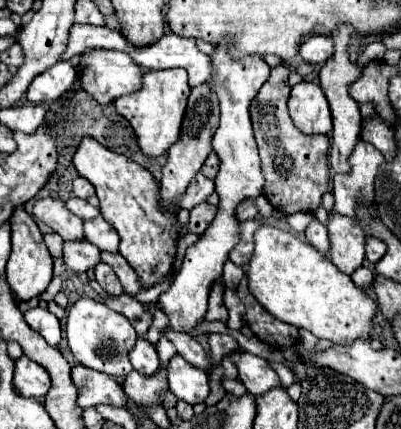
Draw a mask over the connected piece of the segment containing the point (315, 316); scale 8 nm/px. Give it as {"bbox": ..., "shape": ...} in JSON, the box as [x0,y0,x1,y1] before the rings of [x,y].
{"bbox":[247,225,377,345],"shape":[[[263,225],[257,229],[255,253],[249,261],[247,275],[249,275],[249,291],[279,321],[295,325],[299,329],[307,329],[317,339],[327,339],[335,345],[349,345],[357,339],[371,341],[373,317],[377,315],[375,299],[369,297],[367,291],[361,291],[355,283],[351,283],[351,277],[341,273],[337,267],[333,267],[333,263],[321,251],[301,241],[299,237],[291,235],[289,231],[281,231],[271,225]]]}

